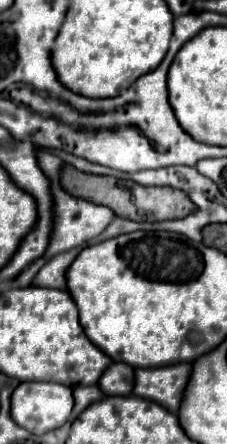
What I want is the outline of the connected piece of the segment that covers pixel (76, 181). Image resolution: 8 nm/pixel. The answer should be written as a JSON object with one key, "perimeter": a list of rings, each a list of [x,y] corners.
{"perimeter":[[[64,165],[62,169],[62,185],[70,195],[76,195],[80,199],[92,201],[92,203],[100,203],[110,207],[112,211],[116,211],[118,217],[130,219],[130,221],[170,221],[170,219],[182,219],[190,213],[194,213],[198,207],[192,205],[190,197],[180,191],[180,189],[172,189],[172,187],[144,187],[144,185],[136,185],[132,181],[118,181],[114,177],[102,177],[102,175],[90,175],[90,173],[82,173],[72,165]]]}

